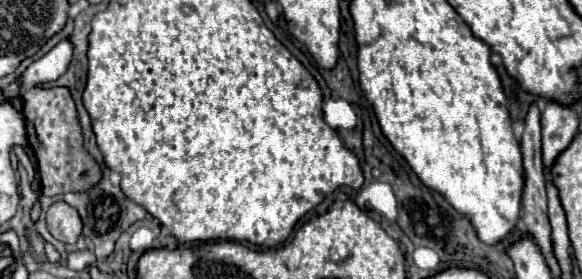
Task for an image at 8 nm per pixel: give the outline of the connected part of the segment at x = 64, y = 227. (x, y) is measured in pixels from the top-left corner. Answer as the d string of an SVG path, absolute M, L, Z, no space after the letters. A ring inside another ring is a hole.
M69 205L49 207L47 209L47 229L55 239L63 243L75 243L81 237L83 221L79 219L79 213Z

